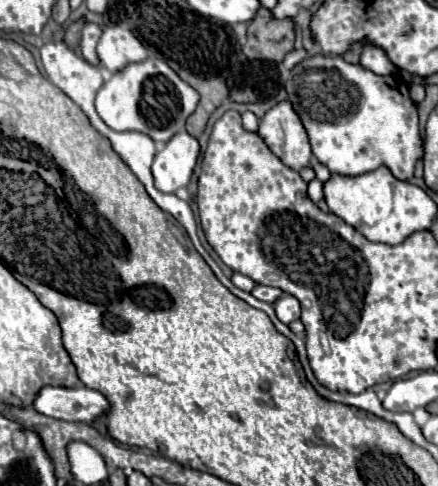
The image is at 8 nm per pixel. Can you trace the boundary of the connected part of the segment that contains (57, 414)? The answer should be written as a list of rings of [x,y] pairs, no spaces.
[[[42,386],[38,390],[32,408],[44,416],[66,420],[66,422],[90,422],[94,418],[104,418],[108,410],[108,400],[86,386]]]

